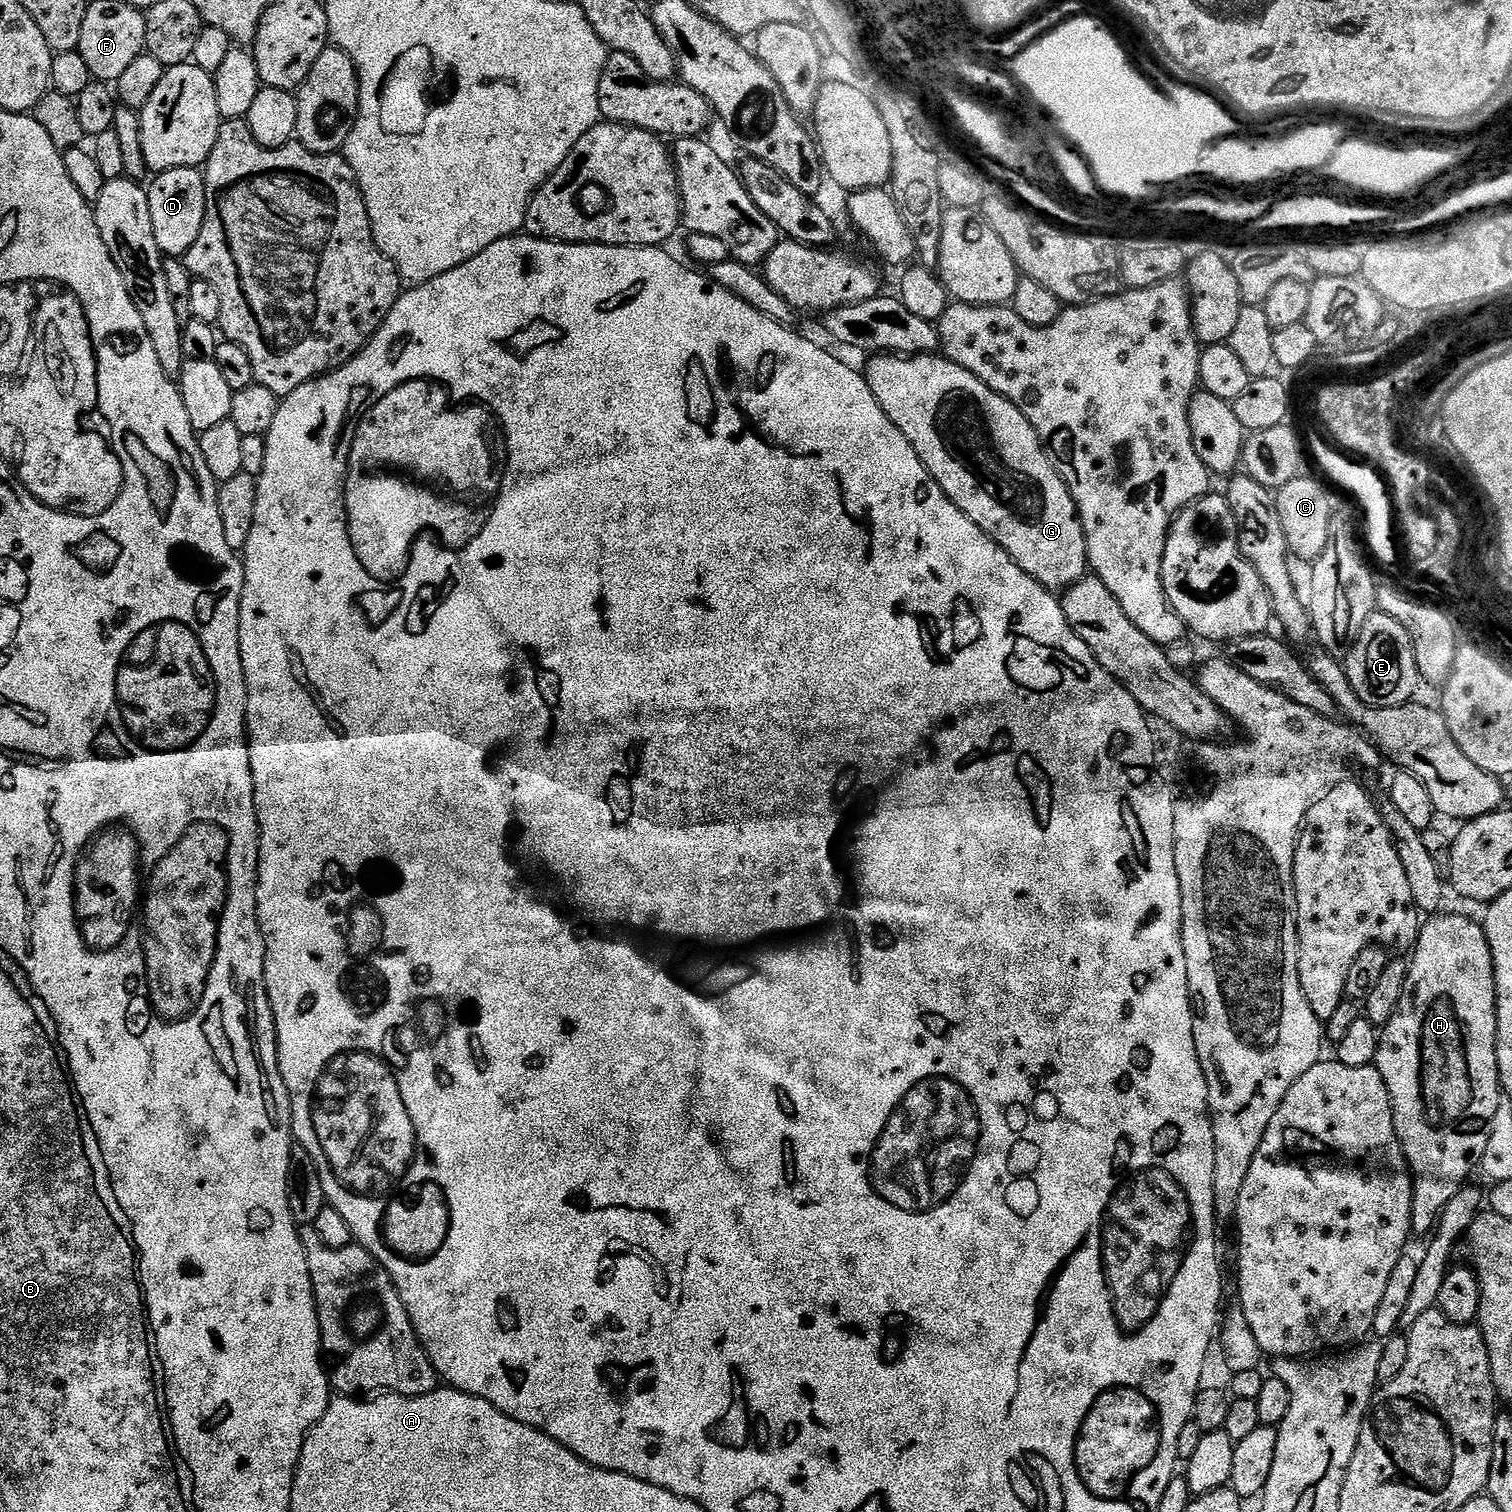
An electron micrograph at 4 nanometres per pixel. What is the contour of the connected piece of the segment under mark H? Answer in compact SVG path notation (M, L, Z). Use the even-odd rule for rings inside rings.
M1436 914L1431 918L1425 919L1420 926L1420 935L1416 938L1416 943L1410 952L1410 959L1408 960L1408 977L1404 983L1404 989L1402 990L1402 998L1398 1002L1398 1010L1390 1018L1390 1022L1383 1025L1380 1032L1380 1049L1376 1055L1375 1068L1382 1074L1382 1082L1386 1082L1386 1090L1390 1094L1390 1102L1392 1103L1392 1113L1394 1114L1394 1126L1396 1127L1396 1133L1400 1139L1400 1145L1404 1151L1405 1158L1408 1159L1408 1167L1411 1171L1412 1182L1412 1231L1418 1237L1427 1237L1429 1233L1435 1229L1442 1210L1446 1206L1446 1202L1450 1202L1450 1198L1454 1198L1454 1194L1458 1194L1460 1189L1465 1187L1468 1175L1473 1171L1477 1171L1482 1154L1486 1154L1486 1142L1490 1139L1490 1122L1494 1118L1494 1114L1498 1111L1498 1106L1502 1099L1502 1089L1500 1086L1500 1071L1498 1070L1498 1054L1496 1053L1496 979L1494 978L1494 962L1492 961L1492 955L1490 954L1490 946L1486 942L1486 934L1484 933L1483 923L1471 920L1468 916L1444 916L1445 914Z

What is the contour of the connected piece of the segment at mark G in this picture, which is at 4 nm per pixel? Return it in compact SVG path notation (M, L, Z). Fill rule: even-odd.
M876 354L871 357L866 371L866 379L870 390L878 398L882 410L898 426L898 430L910 442L912 449L918 454L918 458L926 466L926 470L936 479L937 486L948 495L949 500L960 509L964 515L970 517L983 532L987 532L1017 564L1027 576L1033 576L1043 588L1049 590L1067 590L1079 580L1085 579L1089 571L1088 547L1084 537L1084 527L1080 525L1080 518L1076 514L1076 503L1072 500L1070 490L1066 482L1061 478L1059 470L1053 464L1051 456L1048 455L1040 435L1030 426L1030 422L1006 397L1000 396L992 388L988 388L970 370L958 366L952 360L941 358L936 354L925 354L923 356L897 356L895 354Z

